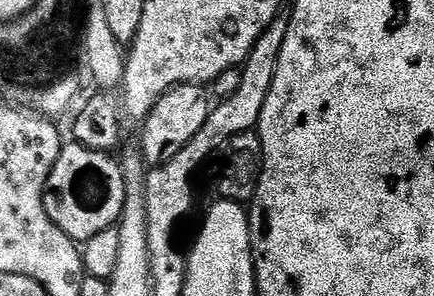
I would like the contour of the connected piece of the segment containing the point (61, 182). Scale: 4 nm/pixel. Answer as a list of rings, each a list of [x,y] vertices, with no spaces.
[[[75,141],[65,142],[61,146],[60,156],[44,190],[44,208],[50,221],[54,221],[54,225],[58,225],[58,229],[62,229],[62,233],[66,233],[70,238],[83,241],[94,237],[94,233],[102,233],[102,229],[110,229],[119,224],[126,201],[126,185],[119,162],[112,158],[111,154],[91,151]]]

